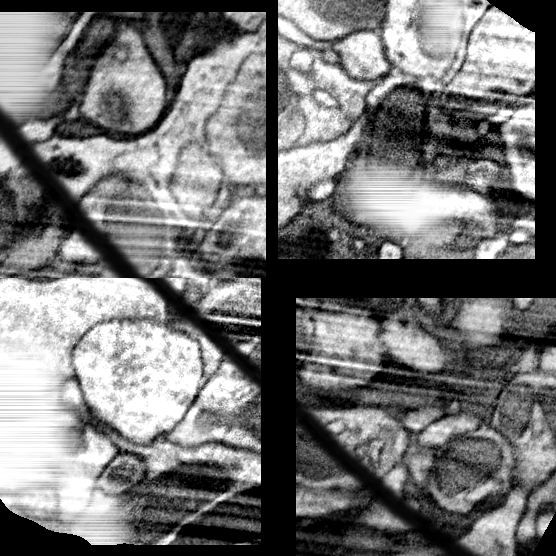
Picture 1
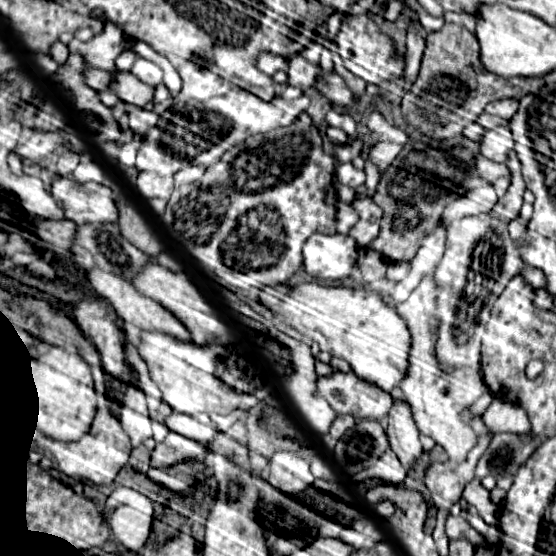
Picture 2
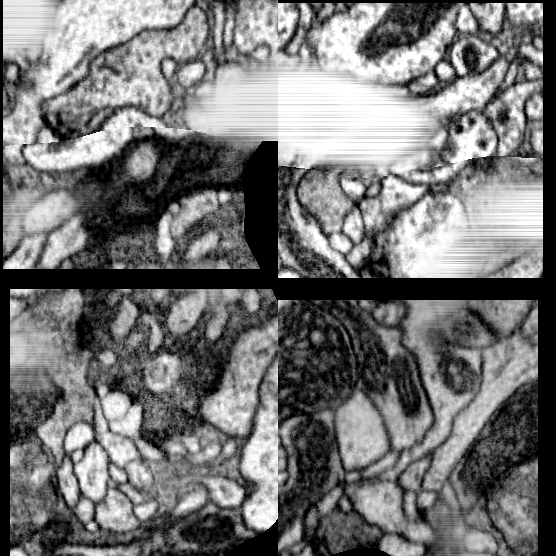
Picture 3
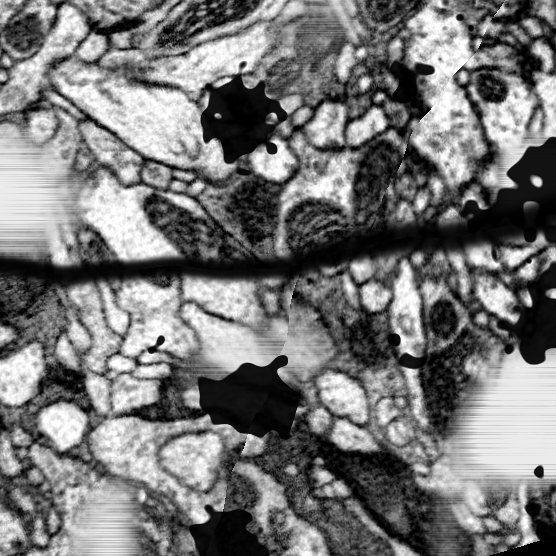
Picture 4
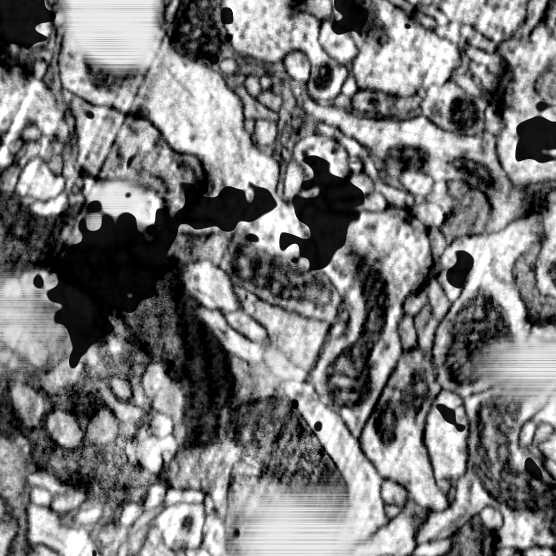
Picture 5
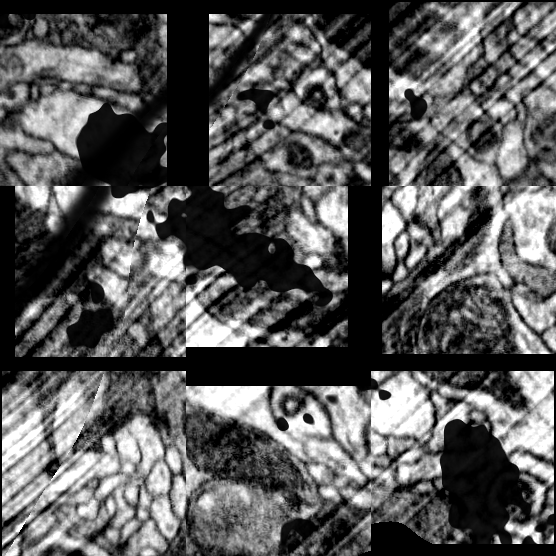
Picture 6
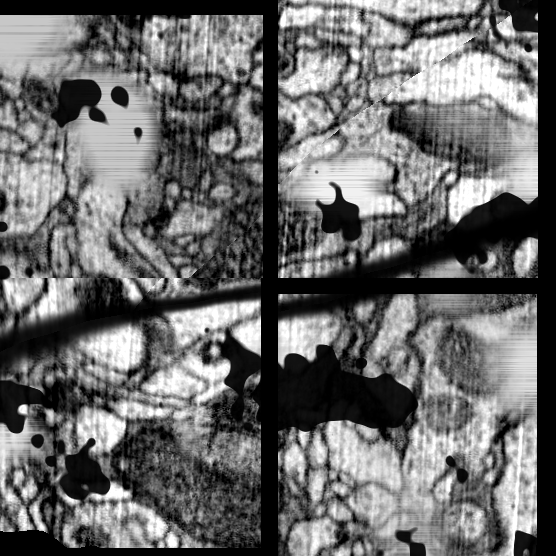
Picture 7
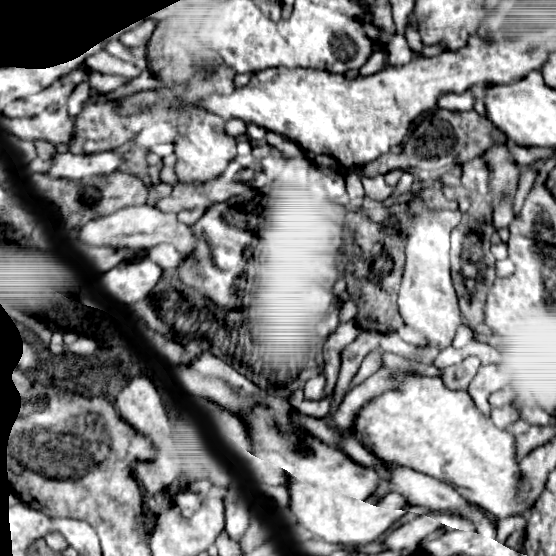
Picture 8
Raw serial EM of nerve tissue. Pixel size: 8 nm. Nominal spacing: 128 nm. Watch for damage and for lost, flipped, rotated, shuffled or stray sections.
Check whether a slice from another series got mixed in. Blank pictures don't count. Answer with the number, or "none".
1

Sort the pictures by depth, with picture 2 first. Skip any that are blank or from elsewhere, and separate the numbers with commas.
2, 4, 8, 7, 6, 3, 5

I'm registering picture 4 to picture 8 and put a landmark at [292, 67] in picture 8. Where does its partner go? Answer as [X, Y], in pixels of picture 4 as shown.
[489, 146]

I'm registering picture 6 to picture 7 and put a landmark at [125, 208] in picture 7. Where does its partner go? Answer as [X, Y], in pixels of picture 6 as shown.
[438, 219]

